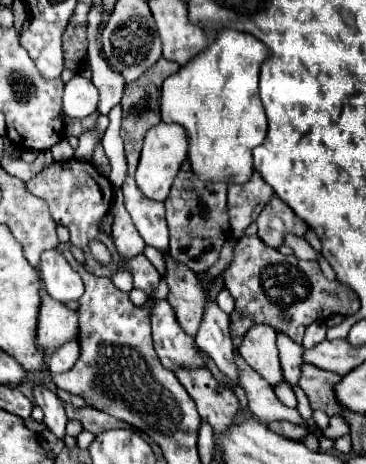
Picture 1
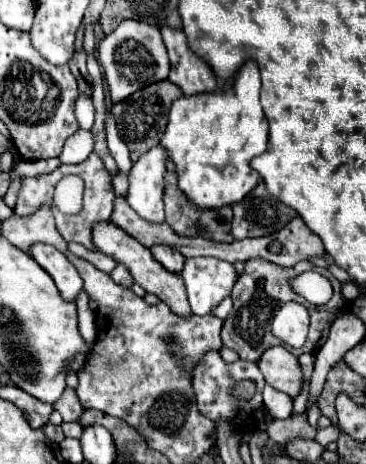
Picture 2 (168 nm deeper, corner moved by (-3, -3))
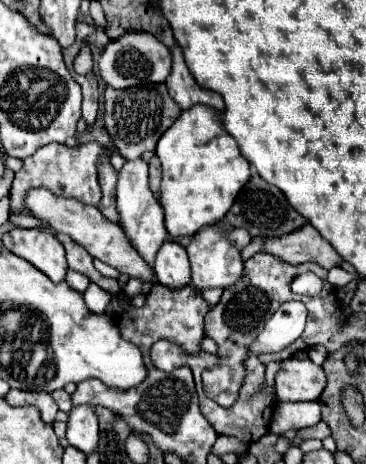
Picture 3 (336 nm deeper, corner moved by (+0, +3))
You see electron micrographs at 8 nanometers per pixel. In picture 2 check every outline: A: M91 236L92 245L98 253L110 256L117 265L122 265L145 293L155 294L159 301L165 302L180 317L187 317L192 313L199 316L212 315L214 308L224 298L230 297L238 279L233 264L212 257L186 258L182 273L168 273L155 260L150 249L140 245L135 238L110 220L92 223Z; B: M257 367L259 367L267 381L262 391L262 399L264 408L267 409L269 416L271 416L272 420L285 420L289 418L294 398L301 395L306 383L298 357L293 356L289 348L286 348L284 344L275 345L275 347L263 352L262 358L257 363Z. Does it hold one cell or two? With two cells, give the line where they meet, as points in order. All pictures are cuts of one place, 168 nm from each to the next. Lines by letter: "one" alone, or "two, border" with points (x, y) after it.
A: two, border (181, 273), (180, 275), (185, 284), (186, 298), (192, 312)
B: two, border (266, 384), (268, 383), (276, 389), (283, 391), (293, 399)

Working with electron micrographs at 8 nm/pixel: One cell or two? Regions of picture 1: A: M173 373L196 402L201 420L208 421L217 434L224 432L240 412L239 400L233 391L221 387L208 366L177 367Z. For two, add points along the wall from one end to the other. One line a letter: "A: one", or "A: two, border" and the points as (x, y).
A: one

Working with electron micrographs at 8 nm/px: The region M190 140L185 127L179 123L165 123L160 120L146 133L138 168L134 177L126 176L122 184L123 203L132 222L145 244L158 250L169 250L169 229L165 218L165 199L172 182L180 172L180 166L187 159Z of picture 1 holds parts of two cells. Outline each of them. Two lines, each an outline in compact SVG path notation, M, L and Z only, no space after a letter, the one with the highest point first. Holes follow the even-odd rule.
M160 120L155 127L146 133L138 168L133 177L145 197L165 202L172 188L172 182L181 171L180 166L187 159L189 147L188 132L179 123L165 123L165 121Z
M133 177L122 184L123 203L145 244L158 250L169 250L169 229L165 218L165 202L145 197Z

